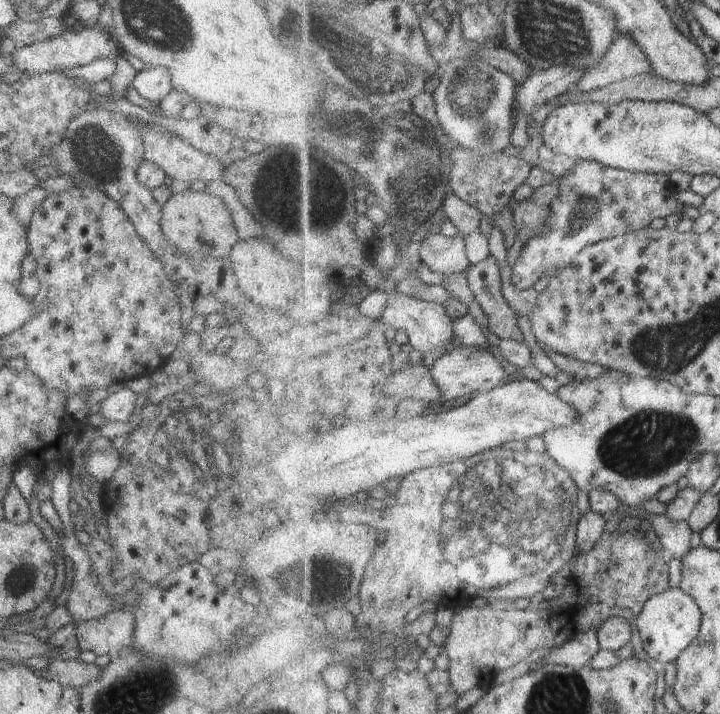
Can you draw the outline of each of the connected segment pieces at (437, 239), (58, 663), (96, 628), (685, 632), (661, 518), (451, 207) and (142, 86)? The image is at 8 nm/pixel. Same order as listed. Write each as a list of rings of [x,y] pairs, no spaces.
[[[429,233],[421,248],[421,261],[431,271],[448,277],[452,274],[468,272],[472,266],[466,240],[458,235],[456,237],[444,234]]]
[[[79,659],[54,660],[39,672],[44,679],[52,680],[64,687],[84,687],[94,683],[102,674],[95,664],[81,662]]]
[[[128,608],[111,611],[101,618],[80,621],[75,626],[77,646],[97,656],[114,657],[133,646],[134,618]]]
[[[671,587],[668,591],[654,596],[646,604],[639,617],[638,629],[647,655],[659,666],[664,667],[678,658],[698,639],[704,616],[696,598],[682,587]]]
[[[624,504],[620,510],[625,511],[626,516],[647,519],[661,538],[664,548],[673,557],[684,558],[691,552],[693,529],[688,521],[676,521],[667,515],[654,515],[640,506],[632,507],[630,504]]]
[[[453,191],[445,199],[442,210],[460,232],[468,235],[480,229],[480,218],[483,214],[472,204],[458,198]]]
[[[146,67],[141,72],[137,72],[131,86],[144,100],[157,104],[173,89],[169,71],[161,67]]]

